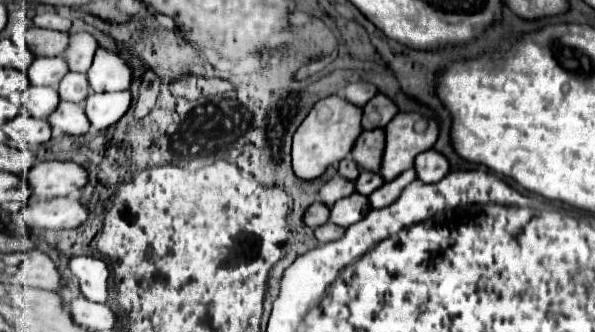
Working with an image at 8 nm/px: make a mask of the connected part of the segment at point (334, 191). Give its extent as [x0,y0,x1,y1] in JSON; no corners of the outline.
[319,176,355,208]

